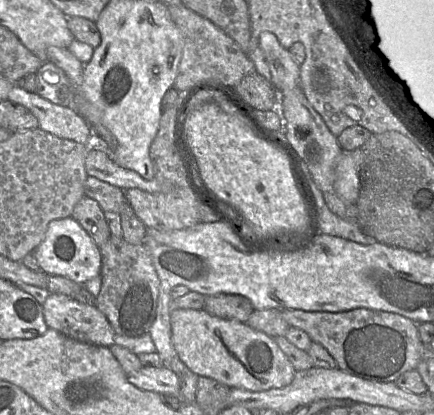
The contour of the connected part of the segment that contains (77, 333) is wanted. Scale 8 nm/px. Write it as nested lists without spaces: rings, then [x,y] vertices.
[[[51,293],[42,305],[45,323],[80,342],[109,348],[115,332],[96,305],[87,305],[60,293]]]

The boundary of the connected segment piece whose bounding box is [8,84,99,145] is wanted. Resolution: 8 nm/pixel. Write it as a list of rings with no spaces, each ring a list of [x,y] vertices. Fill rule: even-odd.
[[[17,84],[9,91],[8,100],[29,109],[38,119],[38,127],[46,132],[84,145],[99,144],[89,124],[73,107],[54,104]]]

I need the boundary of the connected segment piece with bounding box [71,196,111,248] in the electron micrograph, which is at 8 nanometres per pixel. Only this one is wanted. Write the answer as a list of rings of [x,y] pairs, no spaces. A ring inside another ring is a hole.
[[[84,196],[75,205],[72,215],[100,248],[111,237],[104,211],[97,201]]]

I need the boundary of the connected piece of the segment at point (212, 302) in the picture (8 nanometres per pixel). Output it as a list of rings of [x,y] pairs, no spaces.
[[[216,294],[206,296],[204,310],[221,319],[246,323],[254,308],[251,302],[243,296]]]

